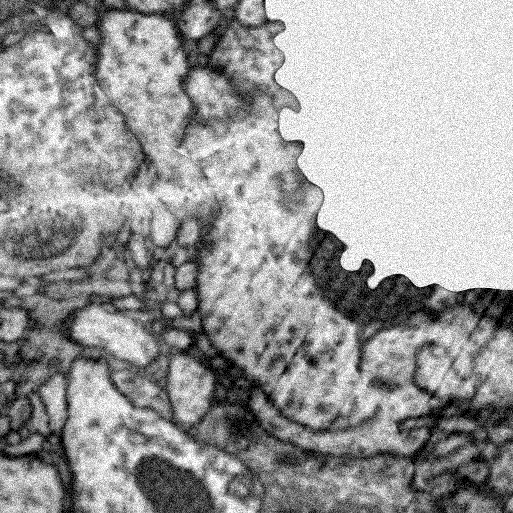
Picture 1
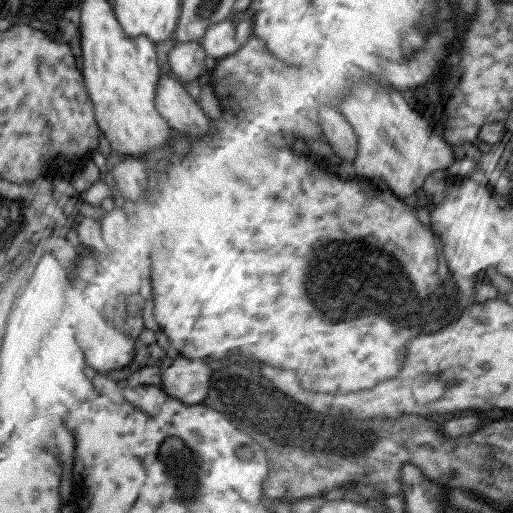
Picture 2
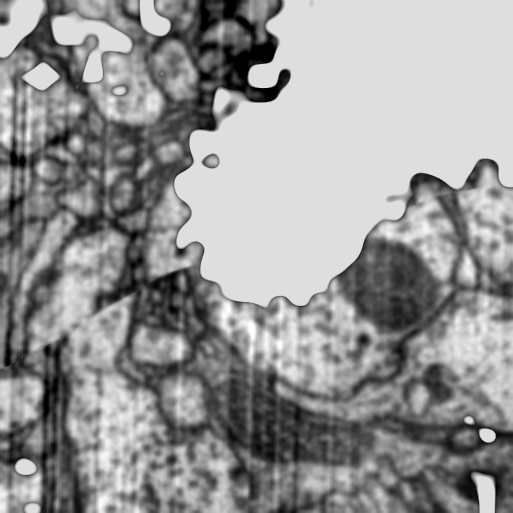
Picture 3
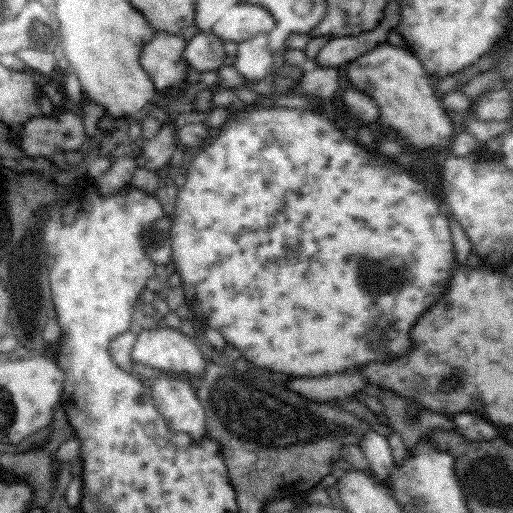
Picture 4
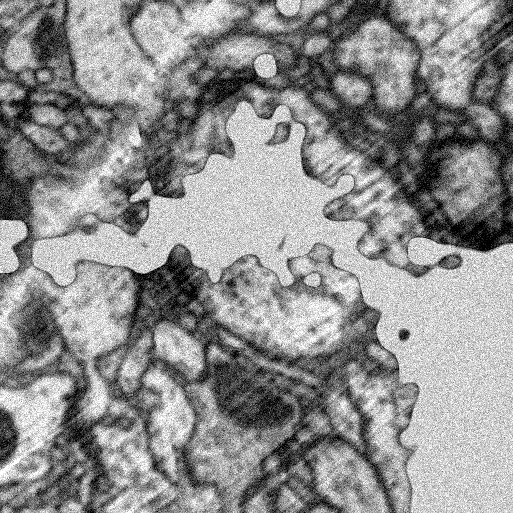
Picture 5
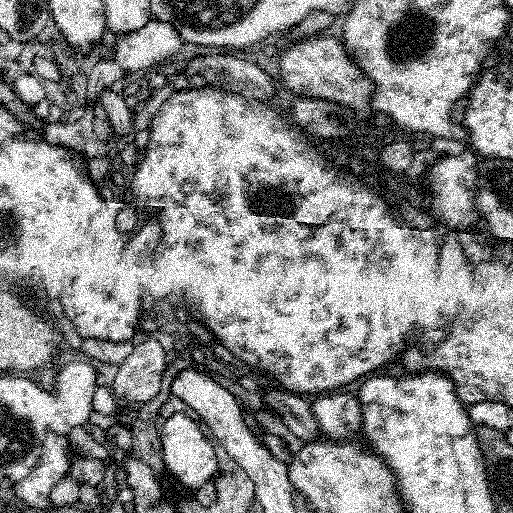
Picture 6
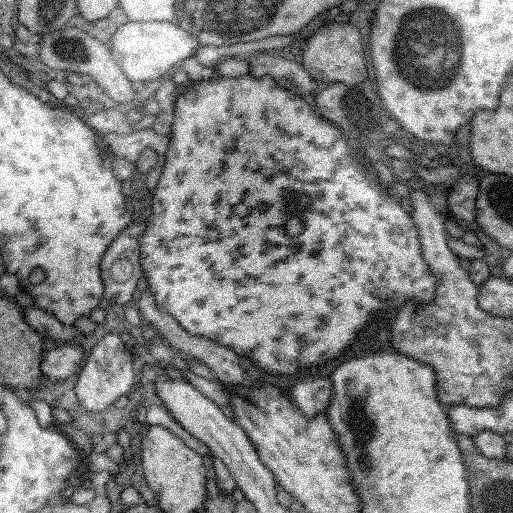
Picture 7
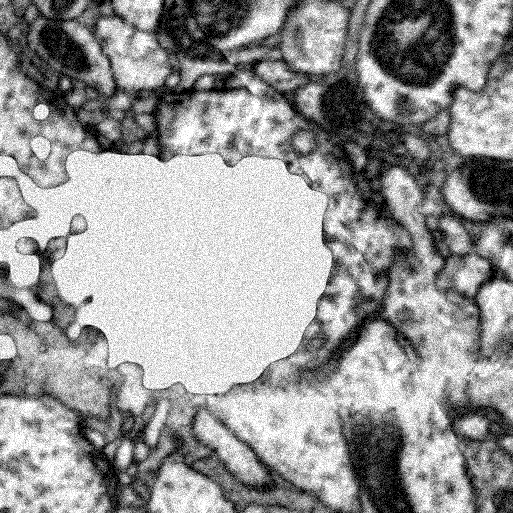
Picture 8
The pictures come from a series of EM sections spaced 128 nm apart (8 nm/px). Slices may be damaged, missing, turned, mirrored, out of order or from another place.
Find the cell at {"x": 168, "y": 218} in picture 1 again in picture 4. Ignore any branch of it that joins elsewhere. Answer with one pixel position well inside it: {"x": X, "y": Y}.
{"x": 158, "y": 151}

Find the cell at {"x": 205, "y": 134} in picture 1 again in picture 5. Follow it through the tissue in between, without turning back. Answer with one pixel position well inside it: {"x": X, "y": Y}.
{"x": 171, "y": 120}

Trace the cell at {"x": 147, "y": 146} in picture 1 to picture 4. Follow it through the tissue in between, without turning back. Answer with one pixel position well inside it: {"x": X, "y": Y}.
{"x": 104, "y": 34}

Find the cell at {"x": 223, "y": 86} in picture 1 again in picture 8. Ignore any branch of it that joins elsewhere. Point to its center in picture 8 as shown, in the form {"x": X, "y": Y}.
{"x": 135, "y": 0}

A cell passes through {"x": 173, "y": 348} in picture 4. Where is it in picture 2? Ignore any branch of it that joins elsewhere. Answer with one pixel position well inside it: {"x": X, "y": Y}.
{"x": 105, "y": 349}

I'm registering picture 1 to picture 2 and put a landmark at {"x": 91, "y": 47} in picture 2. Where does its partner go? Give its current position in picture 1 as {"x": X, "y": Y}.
{"x": 92, "y": 27}

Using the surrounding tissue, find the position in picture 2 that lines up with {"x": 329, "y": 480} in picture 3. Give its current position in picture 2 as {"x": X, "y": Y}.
{"x": 344, "y": 469}

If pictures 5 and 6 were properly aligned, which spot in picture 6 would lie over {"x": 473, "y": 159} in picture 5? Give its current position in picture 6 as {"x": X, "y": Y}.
{"x": 460, "y": 169}

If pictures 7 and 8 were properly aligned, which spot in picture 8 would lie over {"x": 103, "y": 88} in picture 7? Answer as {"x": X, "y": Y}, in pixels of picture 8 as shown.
{"x": 103, "y": 95}

